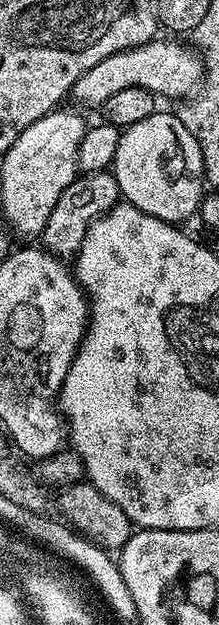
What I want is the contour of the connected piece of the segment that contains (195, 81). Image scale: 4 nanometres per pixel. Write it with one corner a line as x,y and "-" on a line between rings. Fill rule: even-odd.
154,40
136,46
134,50
124,50
118,54
107,56
95,68
87,68
79,80
75,80
71,91
76,105
81,108
85,106
104,107
115,92
123,92
123,88
143,88
148,94
165,98
181,98
185,100
190,97
202,85
203,82
203,59
192,45
184,46
184,41
161,42
-
193,90
193,91
192,91
-
162,94
162,95
161,95

